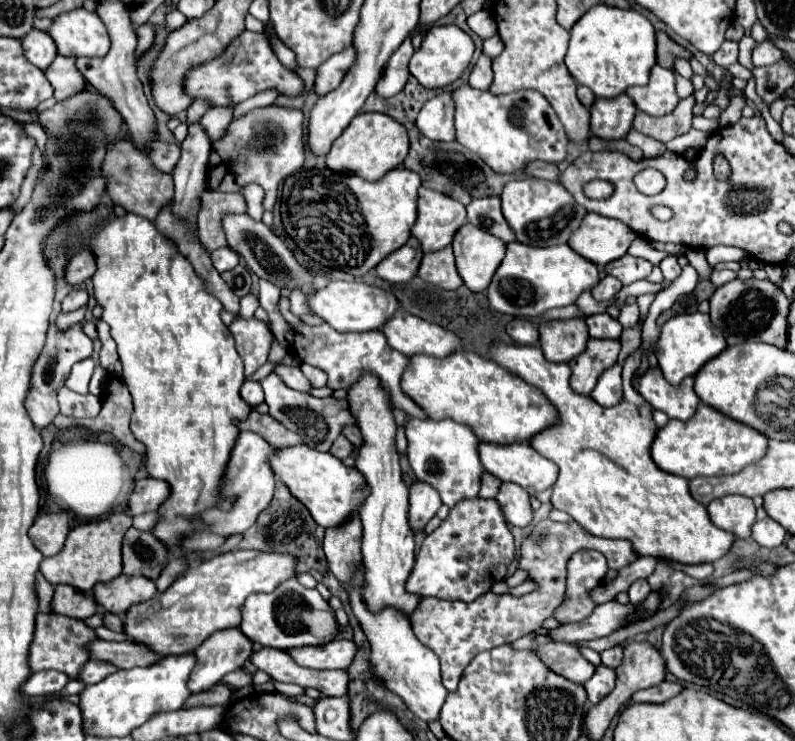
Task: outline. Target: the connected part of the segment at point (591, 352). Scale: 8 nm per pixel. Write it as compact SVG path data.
M590 338L588 348L570 362L572 390L578 394L590 394L592 388L596 386L598 376L618 362L618 354L620 354L620 340Z

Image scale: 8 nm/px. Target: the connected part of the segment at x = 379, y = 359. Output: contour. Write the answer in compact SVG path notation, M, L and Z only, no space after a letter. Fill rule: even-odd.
M328 324L322 326L296 326L294 328L296 338L292 344L292 352L306 364L312 364L316 368L322 368L328 374L328 386L334 390L348 390L352 384L356 384L362 374L372 374L380 380L380 386L390 394L390 406L404 410L412 418L426 418L422 408L414 400L410 400L400 386L402 372L406 366L410 366L410 358L404 354L392 350L386 342L386 336L382 332L336 332Z

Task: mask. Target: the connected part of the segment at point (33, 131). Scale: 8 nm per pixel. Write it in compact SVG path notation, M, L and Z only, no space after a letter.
M20 122L20 124L22 124L22 128L24 128L24 132L26 132L28 136L34 136L34 138L38 140L38 146L44 148L44 140L46 140L44 130L42 130L38 124L32 124L32 122Z

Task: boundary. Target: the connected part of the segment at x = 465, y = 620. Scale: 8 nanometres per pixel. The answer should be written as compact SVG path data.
M542 520L534 524L530 536L524 540L520 550L520 568L530 572L530 578L538 582L538 590L526 596L510 596L510 594L494 594L486 592L478 596L474 602L460 602L460 600L434 600L424 598L414 612L412 628L416 638L428 646L440 658L442 666L442 684L448 692L454 692L464 668L470 660L488 650L502 644L512 644L514 640L526 636L528 632L540 630L544 620L548 620L554 610L560 606L564 590L566 590L566 562L578 550L598 550L606 556L608 568L620 570L636 560L630 544L626 540L606 540L588 534L576 522L552 522Z

